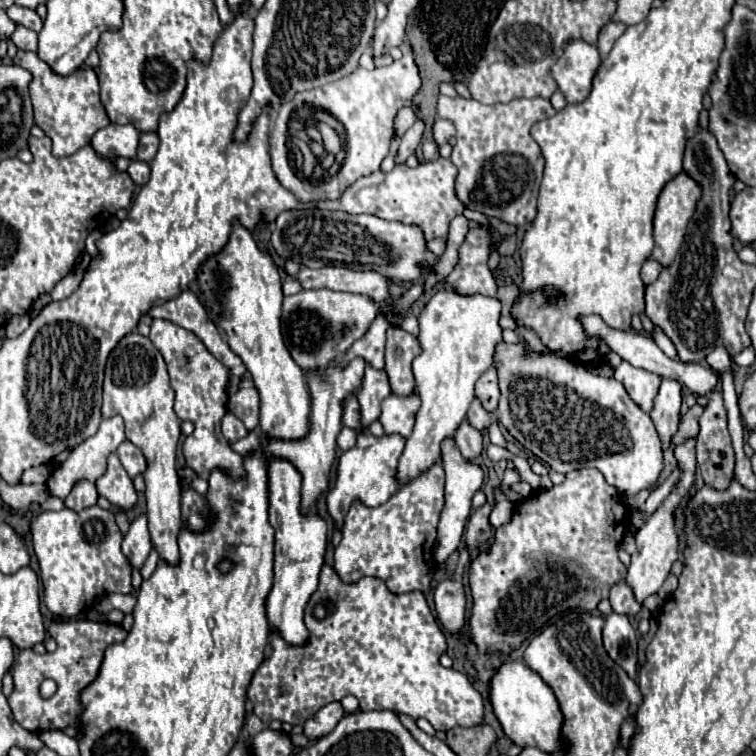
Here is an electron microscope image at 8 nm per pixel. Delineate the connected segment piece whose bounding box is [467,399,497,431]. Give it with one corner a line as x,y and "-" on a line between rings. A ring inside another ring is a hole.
475,399
475,401
471,403
467,417
469,417
471,425
473,425
475,429
479,429
479,431
485,429
485,427
489,427
493,421
497,421
495,413
487,413
487,411
481,407
481,401
479,401
479,399

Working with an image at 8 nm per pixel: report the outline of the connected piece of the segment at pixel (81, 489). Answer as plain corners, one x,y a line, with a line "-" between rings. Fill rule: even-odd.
77,481
75,487
71,489
71,493
67,495
65,499
65,505
73,511
83,511
91,505
97,503
97,489
95,489
95,483
91,481

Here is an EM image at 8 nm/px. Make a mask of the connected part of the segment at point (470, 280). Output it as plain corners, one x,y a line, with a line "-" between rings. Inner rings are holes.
479,225
469,229
463,245
459,247
459,263
453,273
445,277
445,281
463,295
481,293
493,297
497,293
497,285
487,267
491,249
493,247
487,229

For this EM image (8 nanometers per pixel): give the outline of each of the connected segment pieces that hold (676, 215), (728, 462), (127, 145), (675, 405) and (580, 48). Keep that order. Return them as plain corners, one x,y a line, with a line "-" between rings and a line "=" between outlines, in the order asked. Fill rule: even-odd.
679,173
673,181
669,181
661,195
659,195
659,201
657,201
657,211
655,211
655,221
653,221
653,237
655,237
655,247
651,251
651,257
653,261
659,261
663,267
671,265
671,261
675,259
681,243
683,243
683,237
685,237
685,231
687,231
687,223
689,219
693,217
695,213
695,205
701,197
701,187
685,173
=
715,389
709,395
709,401
703,409
703,415
699,419
699,435
697,435
697,463
701,469
701,477
705,485
711,485
713,489
727,489
727,485
733,479
733,465
735,465
735,453
731,447
731,435
727,429
727,409
723,405
723,391
=
111,123
93,135
91,145
99,155
107,159
117,159
117,157
135,159
135,151
139,145
139,131
133,125
=
663,377
659,393
655,397
655,407
651,411
651,419
663,441
663,449
671,445
669,441
677,433
679,409
681,409
681,383
675,379
=
575,39
565,47
563,55
551,67
551,75
567,103
577,103
589,95
591,79
599,65
601,57
595,45
589,45
583,39

